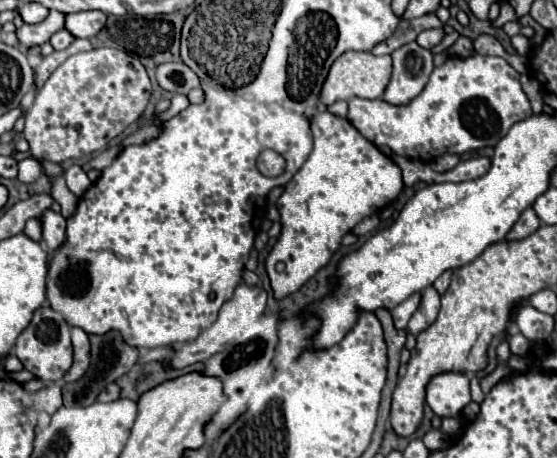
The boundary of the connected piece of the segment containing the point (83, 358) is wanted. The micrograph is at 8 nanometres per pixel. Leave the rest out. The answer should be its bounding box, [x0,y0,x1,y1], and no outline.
[64,327,90,381]

